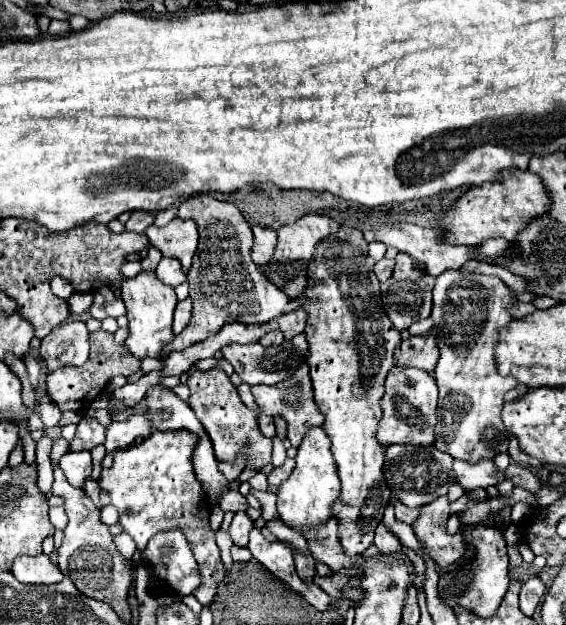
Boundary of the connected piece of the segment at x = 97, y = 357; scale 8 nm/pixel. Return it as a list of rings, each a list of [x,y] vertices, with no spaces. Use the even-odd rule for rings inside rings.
[[[96,330],[90,334],[90,356],[86,360],[84,366],[74,368],[74,366],[62,366],[54,372],[48,374],[46,378],[46,392],[50,396],[50,400],[60,408],[60,410],[82,410],[86,408],[86,404],[90,404],[94,398],[98,398],[102,394],[102,390],[106,388],[108,380],[114,376],[130,376],[134,372],[140,370],[140,362],[130,356],[130,352],[126,352],[126,346],[116,344],[114,336],[104,332],[104,330]]]

